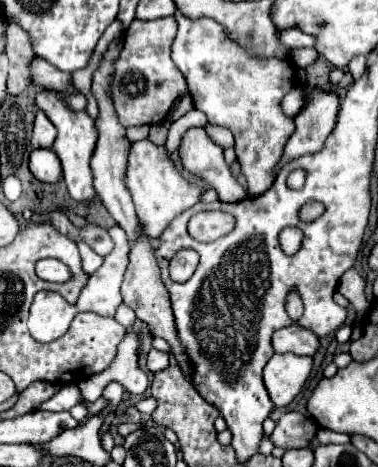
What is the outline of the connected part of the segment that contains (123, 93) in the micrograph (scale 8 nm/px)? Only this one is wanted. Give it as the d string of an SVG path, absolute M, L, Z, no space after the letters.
M172 16L158 20L134 18L124 34L124 50L116 62L116 76L110 88L114 108L122 126L160 124L166 120L172 102L186 94L184 74L170 60L170 46L176 34L176 20Z

